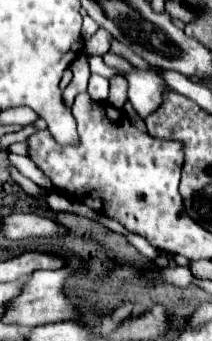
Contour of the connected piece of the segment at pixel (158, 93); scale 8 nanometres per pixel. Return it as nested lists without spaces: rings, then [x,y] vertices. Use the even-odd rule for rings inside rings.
[[[106,52],[104,62],[110,68],[116,68],[118,72],[124,74],[124,78],[128,80],[130,102],[142,118],[146,118],[154,110],[158,110],[164,100],[164,94],[172,90],[160,74],[156,74],[152,70],[140,70],[114,52]]]

